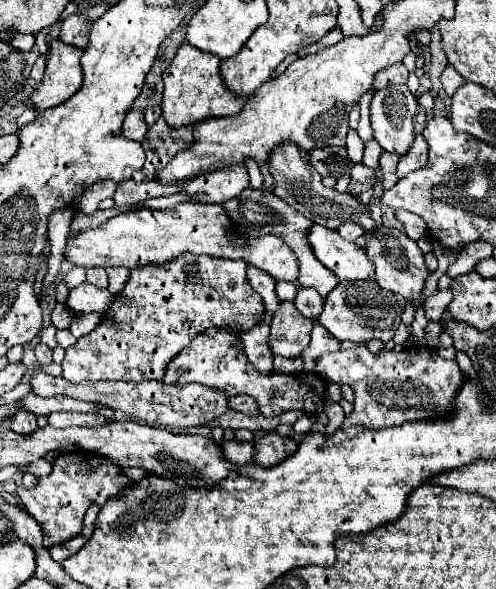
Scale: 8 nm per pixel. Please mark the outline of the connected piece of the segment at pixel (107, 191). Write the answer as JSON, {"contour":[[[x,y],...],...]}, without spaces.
{"contour":[[[100,180],[96,184],[92,184],[90,188],[86,188],[86,192],[82,194],[82,206],[80,206],[80,212],[84,214],[93,214],[98,208],[98,204],[104,200],[104,198],[112,198],[114,196],[114,190],[116,190],[116,182],[112,180]]]}

